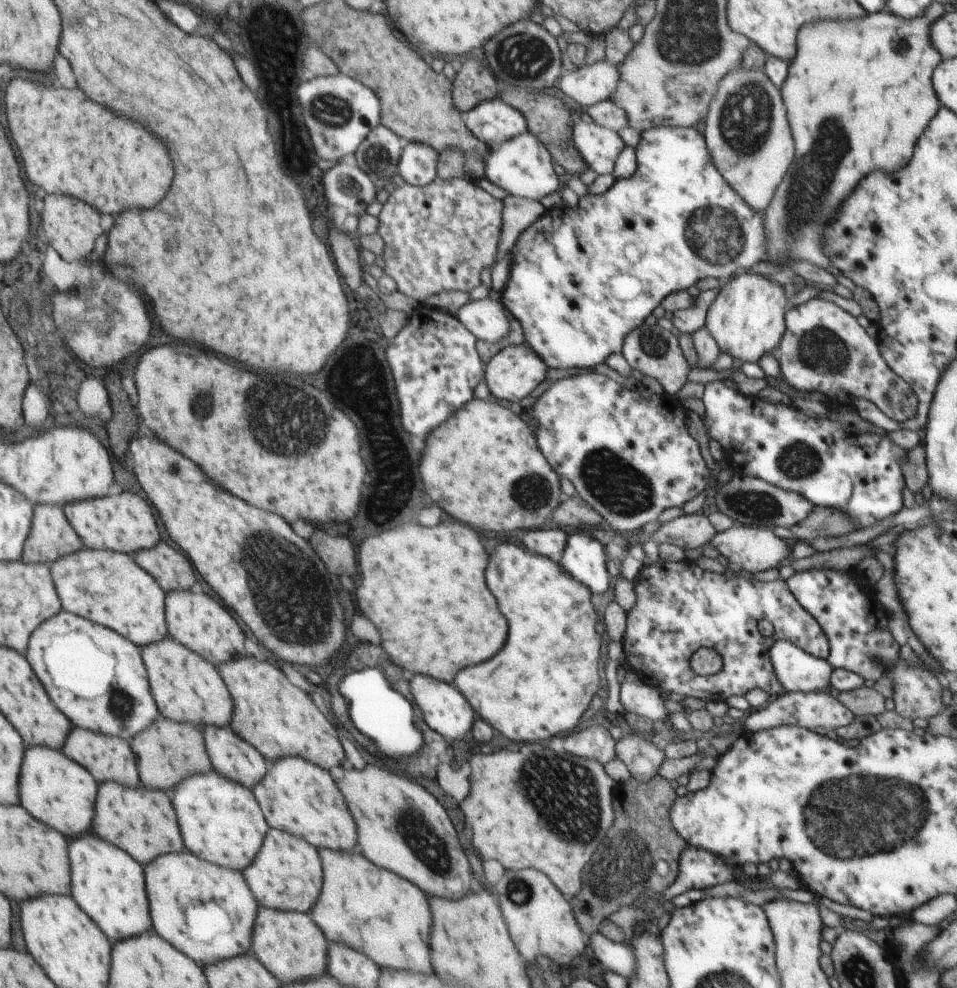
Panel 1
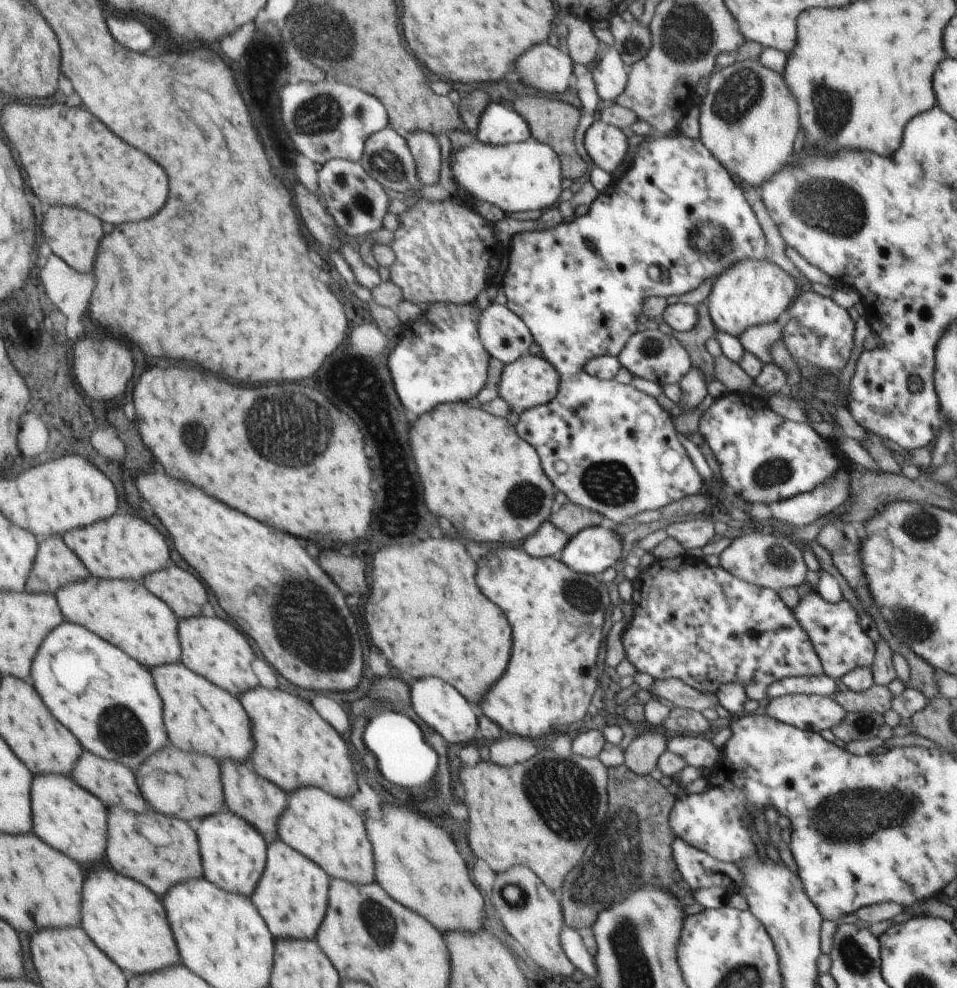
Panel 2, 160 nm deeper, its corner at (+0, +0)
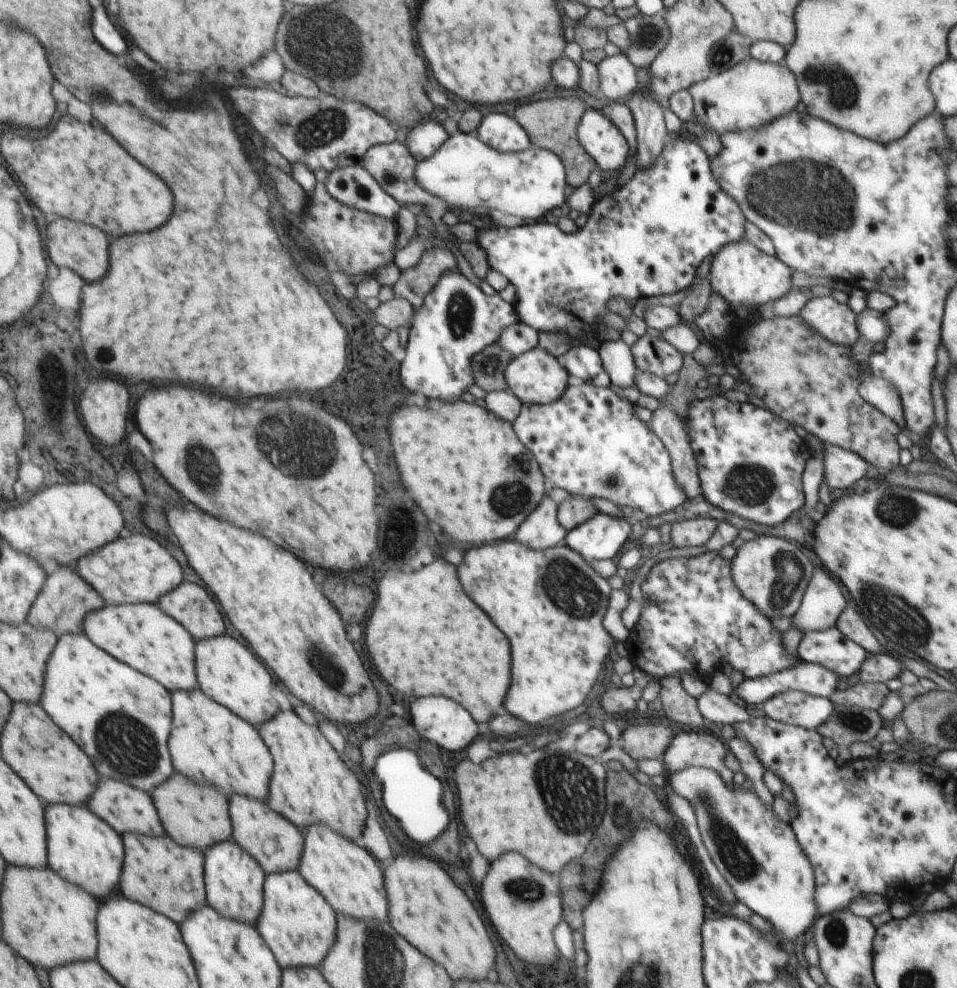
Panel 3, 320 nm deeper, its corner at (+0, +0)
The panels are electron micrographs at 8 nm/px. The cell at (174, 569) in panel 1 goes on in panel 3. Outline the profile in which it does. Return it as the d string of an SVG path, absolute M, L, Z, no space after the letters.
M184 581L157 604L177 620L195 641L226 634L222 614L204 587Z

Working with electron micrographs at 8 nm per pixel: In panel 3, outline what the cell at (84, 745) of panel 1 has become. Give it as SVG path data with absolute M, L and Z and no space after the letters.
M100 778L91 802L92 806L88 802L86 807L92 812L96 812L96 816L103 821L108 822L120 836L124 836L125 833L133 833L134 835L162 837L166 834L152 796L125 782Z

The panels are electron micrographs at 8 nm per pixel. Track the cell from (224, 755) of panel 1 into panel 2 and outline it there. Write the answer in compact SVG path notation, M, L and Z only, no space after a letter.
M230 759L220 762L221 781L225 804L233 815L254 827L267 842L279 840L279 820L288 808L287 794L275 784L262 779L251 763L234 763Z

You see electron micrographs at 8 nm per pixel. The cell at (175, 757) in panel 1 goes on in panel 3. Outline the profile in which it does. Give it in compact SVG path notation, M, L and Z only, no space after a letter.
M174 771L171 779L157 787L150 795L158 809L166 834L176 844L199 849L206 854L206 849L211 846L233 838L228 800L214 787L196 784Z

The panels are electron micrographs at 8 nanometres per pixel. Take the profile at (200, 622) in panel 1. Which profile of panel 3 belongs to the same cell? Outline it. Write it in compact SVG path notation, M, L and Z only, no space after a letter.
M229 635L202 639L195 643L195 671L199 689L214 702L229 708L256 730L281 712L272 695L272 678L265 664L244 644Z

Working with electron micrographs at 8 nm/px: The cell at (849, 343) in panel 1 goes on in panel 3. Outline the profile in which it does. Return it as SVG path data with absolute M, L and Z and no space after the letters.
M810 296L809 302L800 313L800 316L822 336L825 336L825 339L847 347L852 347L859 339L857 315L848 303L838 302L832 296L823 298Z

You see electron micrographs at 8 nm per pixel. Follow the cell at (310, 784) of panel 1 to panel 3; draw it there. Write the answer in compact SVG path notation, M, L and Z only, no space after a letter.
M327 825L322 827L310 827L306 830L303 839L303 855L297 870L300 876L308 883L308 886L316 891L336 916L342 914L344 917L351 917L357 921L377 921L378 923L389 922L389 904L385 888L385 876L383 868L378 868L380 864L370 853L359 848L356 843L345 839L340 833L337 833Z

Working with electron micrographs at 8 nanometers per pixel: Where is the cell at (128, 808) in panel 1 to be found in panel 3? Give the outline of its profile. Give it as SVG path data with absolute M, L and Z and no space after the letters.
M125 833L125 860L118 892L138 904L156 908L171 921L184 922L188 915L207 904L205 891L205 854L176 844L167 834L149 837Z

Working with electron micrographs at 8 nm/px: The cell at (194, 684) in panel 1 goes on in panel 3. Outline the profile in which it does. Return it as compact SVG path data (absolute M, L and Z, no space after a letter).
M199 688L190 692L186 691L172 691L171 692L172 703L172 728L170 734L170 753L171 763L173 764L173 770L182 775L186 779L190 779L194 783L198 782L199 785L209 785L214 787L224 795L227 800L230 800L234 795L240 795L256 799L257 801L268 802L269 798L269 784L271 783L271 776L273 771L273 758L271 752L268 750L267 744L263 741L263 738L259 735L258 730L254 728L249 722L238 718L229 708L214 702L211 698L208 698Z

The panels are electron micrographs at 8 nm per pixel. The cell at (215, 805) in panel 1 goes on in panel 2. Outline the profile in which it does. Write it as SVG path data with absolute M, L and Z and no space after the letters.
M226 804L218 814L190 821L189 825L197 834L204 878L224 892L251 898L267 861L268 846L263 836L233 815Z

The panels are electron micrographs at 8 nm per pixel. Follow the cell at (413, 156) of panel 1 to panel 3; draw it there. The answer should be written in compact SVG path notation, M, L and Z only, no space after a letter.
M426 118L414 125L406 137L406 146L416 162L429 159L448 140L441 123Z

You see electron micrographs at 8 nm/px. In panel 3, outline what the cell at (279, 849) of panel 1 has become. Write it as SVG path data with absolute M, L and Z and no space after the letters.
M298 870L287 873L272 873L265 876L264 906L257 922L257 930L270 947L281 970L291 968L320 968L337 939L337 916L329 904L308 886Z

